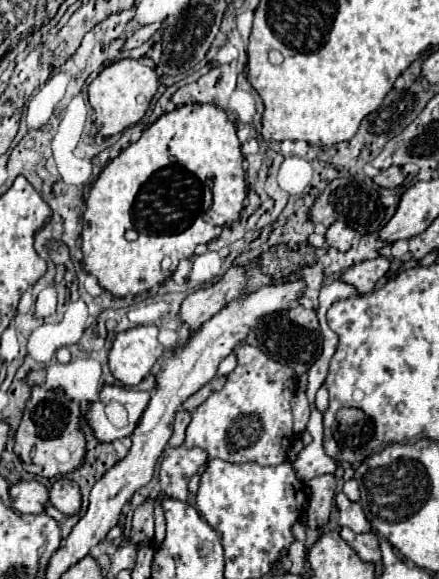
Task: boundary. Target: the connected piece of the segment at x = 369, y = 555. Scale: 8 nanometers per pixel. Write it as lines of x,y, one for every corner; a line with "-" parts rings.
343,527
339,531
339,535
345,539
347,545
351,545
355,549
355,553
367,561
367,563
377,563
381,561
381,551
379,551
379,541
377,541
377,533
353,533
351,529

